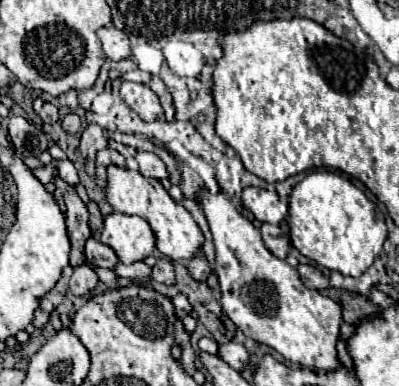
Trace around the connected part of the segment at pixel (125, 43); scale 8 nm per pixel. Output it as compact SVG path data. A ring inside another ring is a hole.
M107 25L107 27L101 27L97 31L97 37L101 39L103 43L103 51L109 59L113 61L119 61L119 59L125 59L125 57L131 57L131 47L129 47L129 37L119 31L117 27L113 25Z

